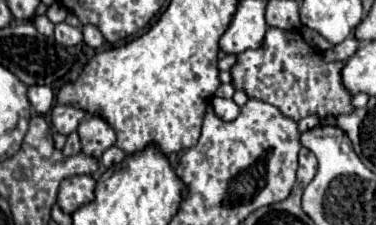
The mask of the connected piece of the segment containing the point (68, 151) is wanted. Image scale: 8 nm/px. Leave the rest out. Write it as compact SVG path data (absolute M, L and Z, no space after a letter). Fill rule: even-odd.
M76 132L68 134L62 152L64 152L64 156L76 156L80 152L80 140L78 140L78 134Z

